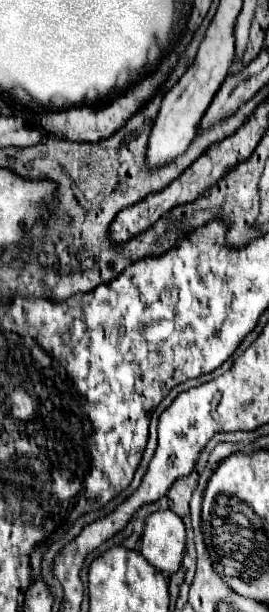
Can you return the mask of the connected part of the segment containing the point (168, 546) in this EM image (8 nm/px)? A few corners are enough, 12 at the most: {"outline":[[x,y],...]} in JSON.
{"outline":[[172,511],[146,519],[140,553],[162,573],[180,569],[186,529]]}

